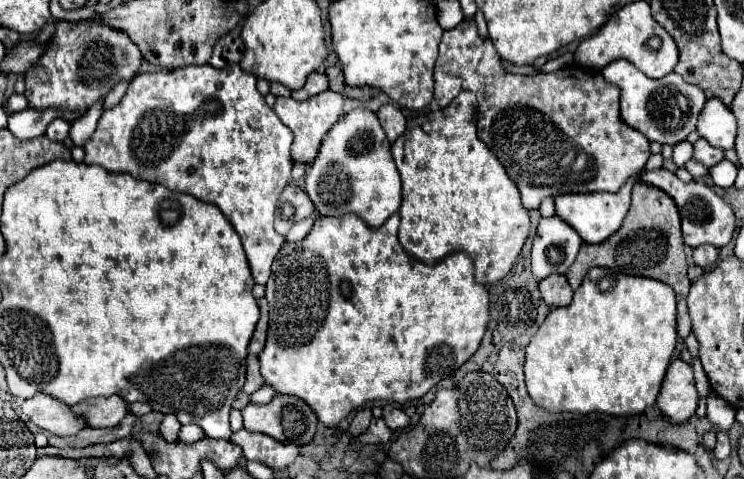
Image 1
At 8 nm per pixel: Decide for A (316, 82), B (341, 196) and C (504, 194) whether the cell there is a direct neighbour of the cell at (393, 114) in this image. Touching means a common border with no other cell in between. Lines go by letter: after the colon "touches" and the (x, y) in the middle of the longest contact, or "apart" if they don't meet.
A: apart
B: touches (383, 128)
C: touches (401, 133)

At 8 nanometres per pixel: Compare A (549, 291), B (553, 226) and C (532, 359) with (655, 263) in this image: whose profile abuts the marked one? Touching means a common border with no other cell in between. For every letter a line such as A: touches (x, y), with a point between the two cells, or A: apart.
A: touches (568, 282)
B: touches (575, 258)
C: touches (641, 276)

